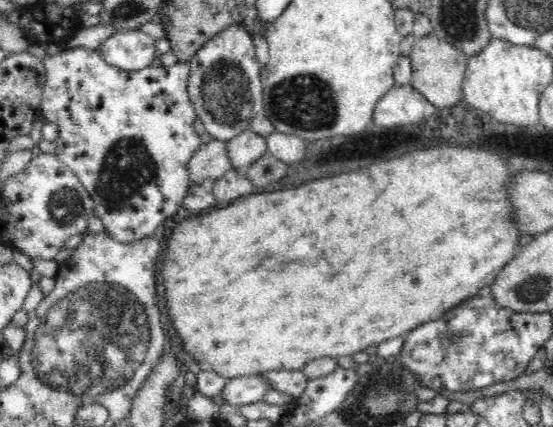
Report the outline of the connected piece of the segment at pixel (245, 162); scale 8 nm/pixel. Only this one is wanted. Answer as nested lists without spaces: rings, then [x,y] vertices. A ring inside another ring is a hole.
[[[248,128],[229,140],[226,149],[228,149],[232,168],[240,174],[245,174],[254,162],[260,160],[267,153],[266,137],[252,132]]]

